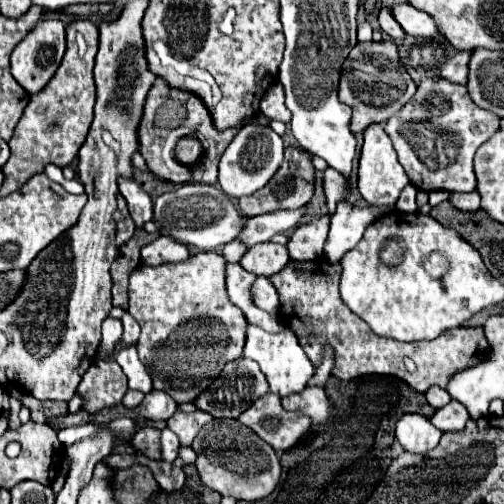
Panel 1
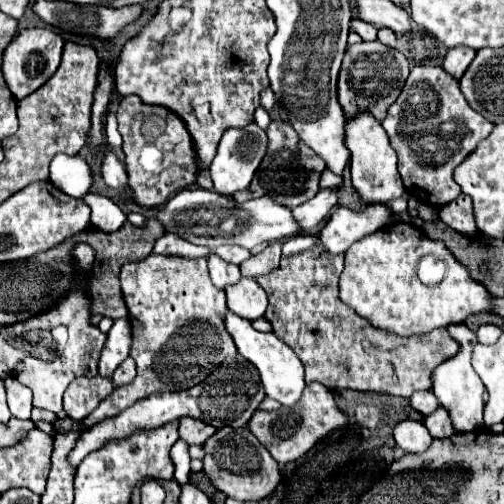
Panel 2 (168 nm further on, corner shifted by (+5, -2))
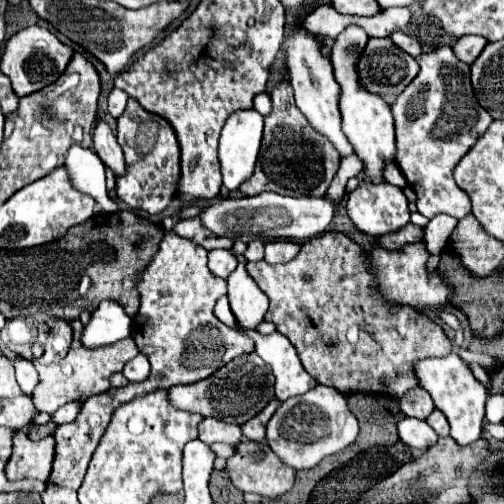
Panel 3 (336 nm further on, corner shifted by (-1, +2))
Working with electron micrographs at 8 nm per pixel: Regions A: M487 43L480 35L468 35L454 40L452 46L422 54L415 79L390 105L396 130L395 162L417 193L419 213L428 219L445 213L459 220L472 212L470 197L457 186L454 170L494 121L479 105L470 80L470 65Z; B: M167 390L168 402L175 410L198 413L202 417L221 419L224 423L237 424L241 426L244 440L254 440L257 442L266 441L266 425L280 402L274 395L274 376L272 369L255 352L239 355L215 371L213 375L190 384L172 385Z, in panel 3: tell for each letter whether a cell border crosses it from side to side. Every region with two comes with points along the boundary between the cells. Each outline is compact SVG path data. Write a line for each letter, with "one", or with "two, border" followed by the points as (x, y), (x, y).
A: two, border (452, 46), (451, 50), (454, 54), (469, 66)
B: two, border (274, 398), (257, 413), (241, 426)

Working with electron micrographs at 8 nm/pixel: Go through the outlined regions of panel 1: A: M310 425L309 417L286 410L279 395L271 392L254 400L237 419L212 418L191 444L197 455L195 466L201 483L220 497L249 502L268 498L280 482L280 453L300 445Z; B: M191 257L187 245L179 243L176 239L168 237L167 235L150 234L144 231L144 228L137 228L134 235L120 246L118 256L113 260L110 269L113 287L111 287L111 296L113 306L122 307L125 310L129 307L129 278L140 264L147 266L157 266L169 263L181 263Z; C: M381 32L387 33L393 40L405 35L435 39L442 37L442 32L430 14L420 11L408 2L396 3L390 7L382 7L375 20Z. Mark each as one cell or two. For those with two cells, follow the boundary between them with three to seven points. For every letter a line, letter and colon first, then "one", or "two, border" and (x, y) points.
A: two, border (236, 419), (251, 428), (279, 453)
B: two, border (158, 235), (140, 250), (141, 263)
C: two, border (391, 8), (390, 12), (393, 18), (407, 33)

